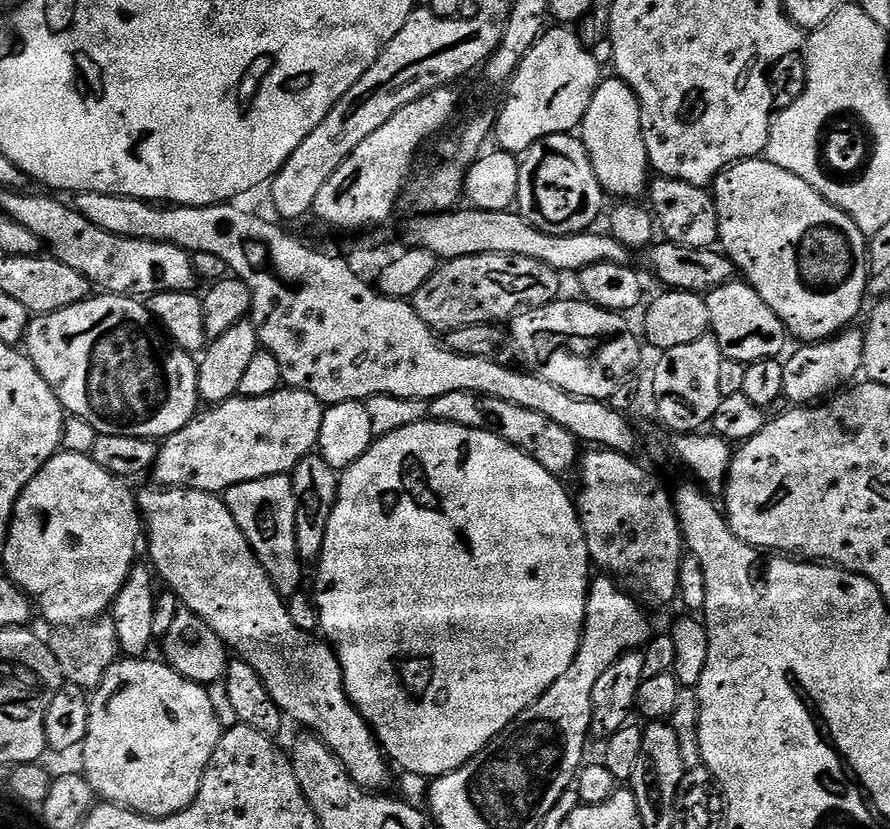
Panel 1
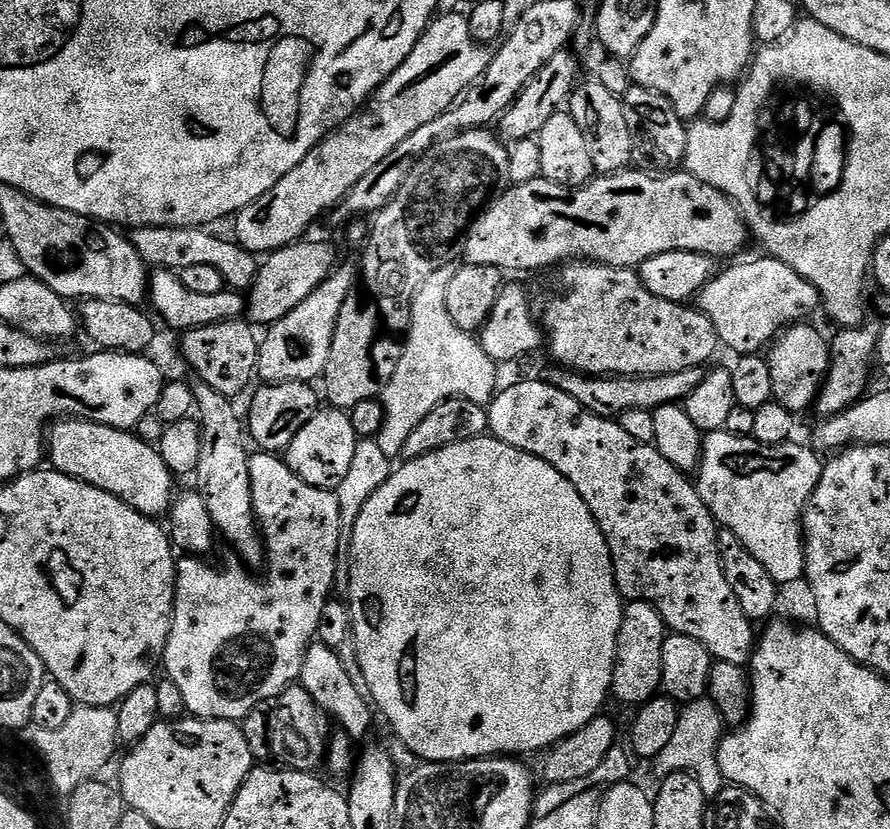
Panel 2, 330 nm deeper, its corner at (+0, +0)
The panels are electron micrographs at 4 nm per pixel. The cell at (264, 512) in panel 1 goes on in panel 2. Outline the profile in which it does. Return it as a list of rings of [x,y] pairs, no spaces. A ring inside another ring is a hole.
[[[260,450],[249,455],[248,465],[250,466],[250,486],[254,498],[254,510],[266,549],[264,580],[259,580],[256,577],[259,575],[253,574],[244,566],[235,568],[232,564],[224,564],[221,568],[215,568],[214,565],[207,564],[209,561],[204,558],[180,558],[176,562],[174,610],[172,611],[172,625],[166,642],[162,668],[163,671],[168,671],[165,672],[167,679],[172,680],[174,686],[178,686],[178,690],[182,690],[182,699],[186,702],[188,712],[193,717],[202,720],[243,721],[244,717],[250,714],[250,710],[254,710],[259,704],[275,701],[276,697],[281,696],[286,689],[293,687],[299,681],[302,658],[306,658],[306,650],[317,639],[323,607],[326,606],[333,595],[332,583],[336,580],[336,563],[339,561],[341,563],[342,560],[342,556],[338,552],[340,522],[338,498],[335,491],[327,488],[315,488],[306,482],[302,482],[302,478],[298,478],[298,474],[294,474],[294,470],[290,470],[288,463],[281,459],[279,455],[270,452]]]

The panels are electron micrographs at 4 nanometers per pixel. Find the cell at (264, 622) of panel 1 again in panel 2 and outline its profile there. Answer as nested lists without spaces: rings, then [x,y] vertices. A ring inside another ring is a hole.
[[[89,420],[55,421],[46,436],[46,456],[55,471],[114,494],[144,516],[167,517],[172,507],[174,477],[155,443],[147,444],[135,431],[111,428]]]

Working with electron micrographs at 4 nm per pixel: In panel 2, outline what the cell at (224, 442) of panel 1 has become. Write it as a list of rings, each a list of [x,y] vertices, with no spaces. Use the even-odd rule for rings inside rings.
[[[331,406],[321,407],[320,411],[298,430],[294,442],[286,450],[286,463],[302,482],[315,488],[335,490],[349,473],[350,462],[354,459],[355,446],[358,437],[351,425],[351,418],[347,411]]]

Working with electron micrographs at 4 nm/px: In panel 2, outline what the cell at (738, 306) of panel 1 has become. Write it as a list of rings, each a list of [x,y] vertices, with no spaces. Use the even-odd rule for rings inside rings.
[[[801,322],[783,329],[780,335],[772,341],[766,352],[770,366],[770,378],[774,378],[775,403],[786,406],[793,414],[801,414],[807,408],[811,409],[820,393],[829,369],[830,344],[822,333],[811,328],[811,323]]]

